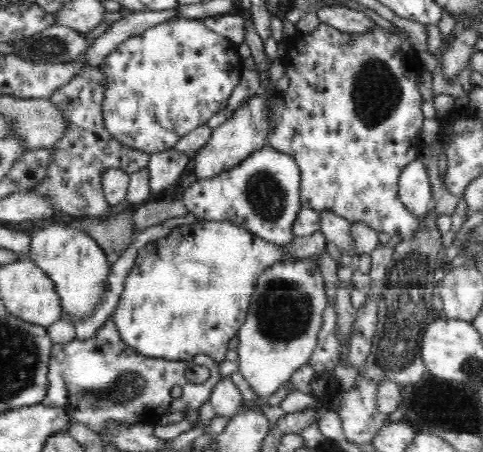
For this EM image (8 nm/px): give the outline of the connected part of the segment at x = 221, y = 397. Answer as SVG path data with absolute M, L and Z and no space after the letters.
M230 375L216 383L209 400L218 417L230 419L243 413L242 403L245 399Z

